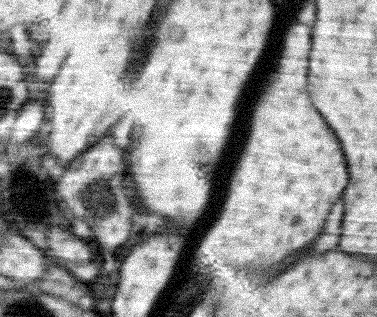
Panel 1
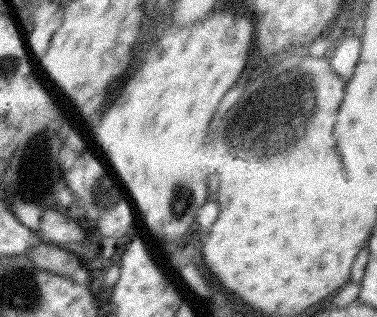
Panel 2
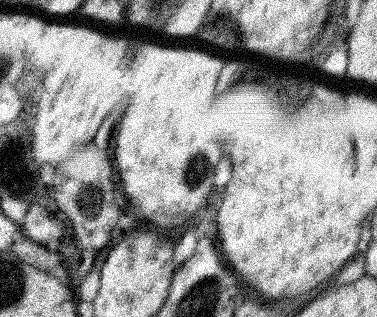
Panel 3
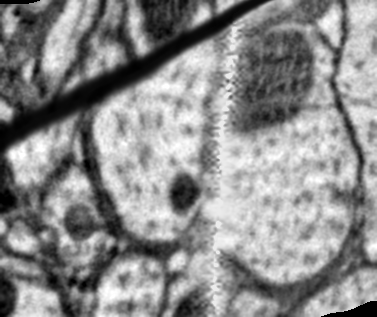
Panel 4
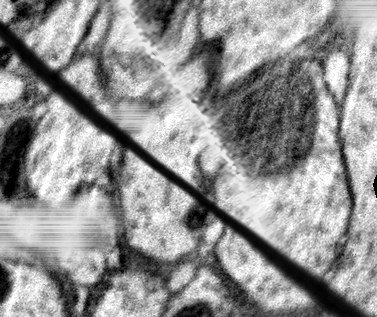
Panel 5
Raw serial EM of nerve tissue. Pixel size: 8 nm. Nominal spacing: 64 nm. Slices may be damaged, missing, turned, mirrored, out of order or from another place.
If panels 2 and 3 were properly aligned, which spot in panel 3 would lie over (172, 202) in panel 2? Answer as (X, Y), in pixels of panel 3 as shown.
(186, 167)

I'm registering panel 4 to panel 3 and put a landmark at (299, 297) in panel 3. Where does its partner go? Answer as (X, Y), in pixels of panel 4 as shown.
(302, 280)

